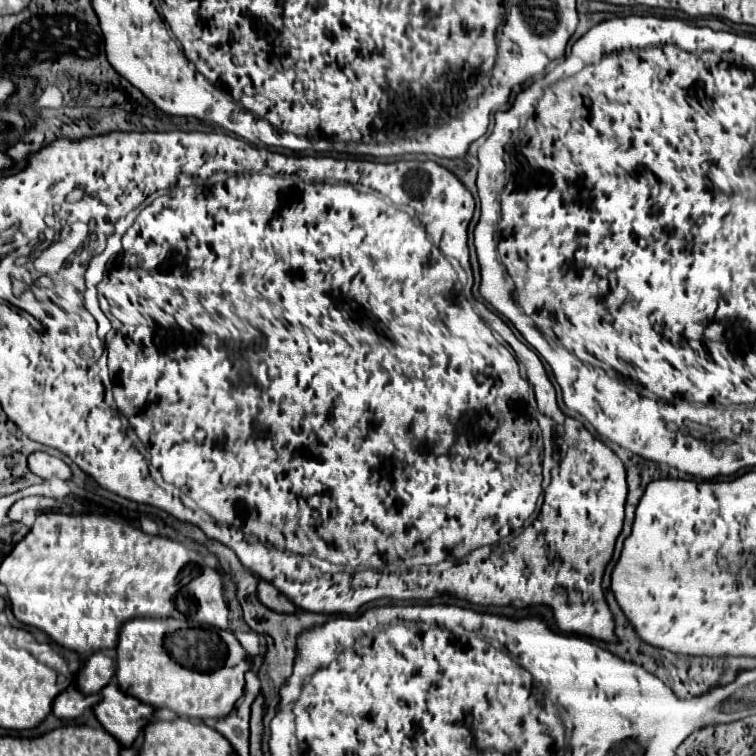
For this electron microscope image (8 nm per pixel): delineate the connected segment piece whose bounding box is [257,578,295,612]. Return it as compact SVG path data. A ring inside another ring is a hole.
M259 578L259 584L257 584L257 596L261 596L261 602L269 608L275 608L279 612L293 612L295 606L281 594L273 588L273 584L269 584L267 580L261 580Z

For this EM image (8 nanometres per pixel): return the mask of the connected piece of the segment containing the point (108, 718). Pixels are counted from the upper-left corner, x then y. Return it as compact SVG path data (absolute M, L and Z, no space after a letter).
M107 684L101 690L101 704L93 708L93 714L121 746L131 746L141 728L153 718L153 707L125 696L117 684Z

